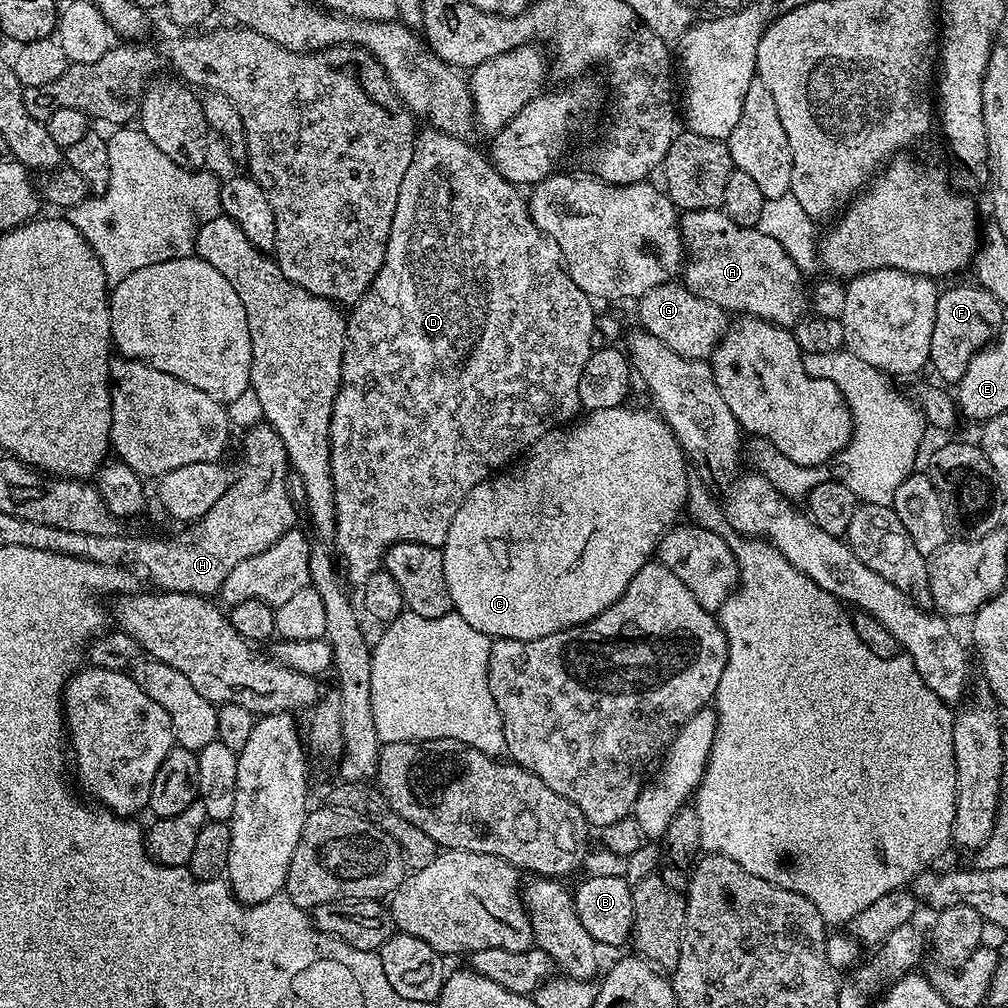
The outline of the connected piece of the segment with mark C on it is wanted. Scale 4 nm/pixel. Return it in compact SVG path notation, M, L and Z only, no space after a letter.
M628 407L588 412L585 420L580 418L567 426L553 428L551 432L538 438L538 442L531 444L528 451L515 463L489 476L478 486L474 486L470 494L466 494L462 506L458 506L458 514L454 514L454 522L450 522L450 534L446 534L442 551L446 566L446 586L450 590L455 615L470 622L474 630L482 630L482 634L497 640L533 640L585 624L614 606L614 602L622 598L626 586L630 586L634 574L638 574L638 570L642 570L642 566L653 559L654 553L659 549L660 539L677 523L676 515L685 511L690 487L690 468L680 443L676 441L676 435L663 418L652 410L643 412L640 408Z

